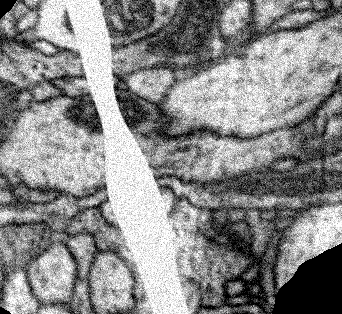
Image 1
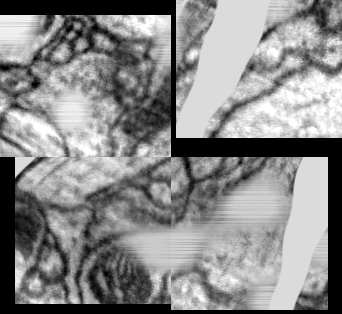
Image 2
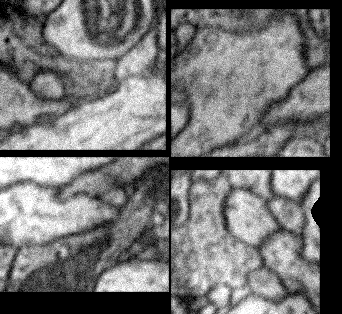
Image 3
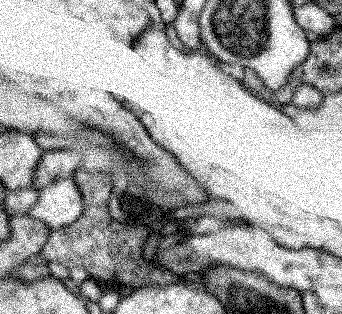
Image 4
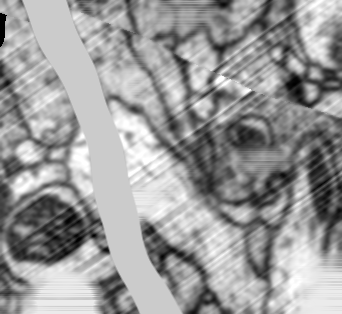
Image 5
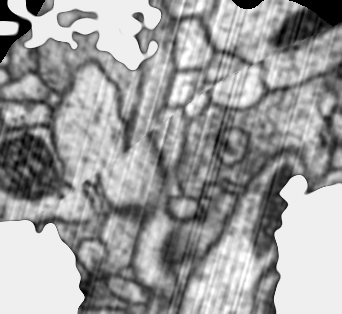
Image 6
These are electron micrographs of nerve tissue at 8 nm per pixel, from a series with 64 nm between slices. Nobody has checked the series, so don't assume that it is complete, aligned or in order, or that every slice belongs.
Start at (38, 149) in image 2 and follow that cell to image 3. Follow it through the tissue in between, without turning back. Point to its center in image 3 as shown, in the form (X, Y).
(245, 216)

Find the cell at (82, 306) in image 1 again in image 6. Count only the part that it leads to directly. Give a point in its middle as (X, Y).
(221, 68)

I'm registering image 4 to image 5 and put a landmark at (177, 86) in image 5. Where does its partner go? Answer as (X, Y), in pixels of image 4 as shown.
(79, 132)

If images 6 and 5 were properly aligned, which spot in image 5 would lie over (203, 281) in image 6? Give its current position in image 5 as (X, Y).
(279, 273)

